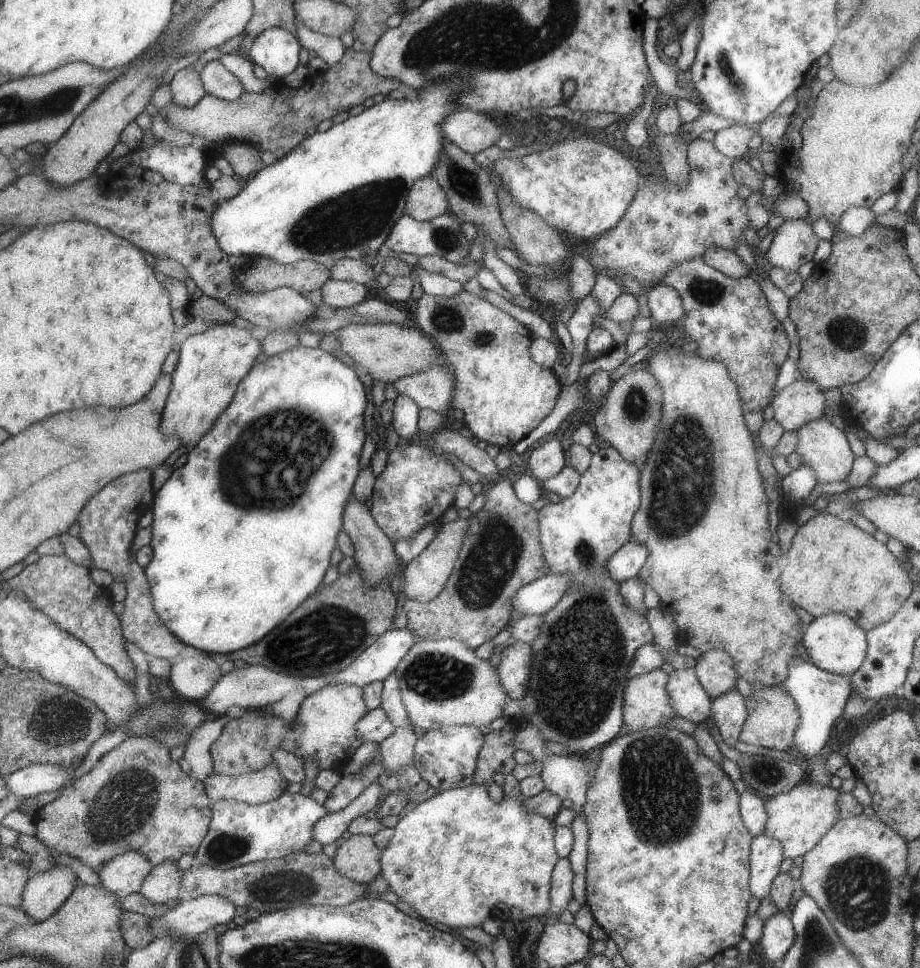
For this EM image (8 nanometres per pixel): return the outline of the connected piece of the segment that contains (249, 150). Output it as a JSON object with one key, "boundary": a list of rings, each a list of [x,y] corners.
{"boundary":[[[244,142],[224,144],[219,152],[232,165],[235,174],[247,180],[254,178],[258,172],[266,168],[262,166],[260,152],[250,144]]]}

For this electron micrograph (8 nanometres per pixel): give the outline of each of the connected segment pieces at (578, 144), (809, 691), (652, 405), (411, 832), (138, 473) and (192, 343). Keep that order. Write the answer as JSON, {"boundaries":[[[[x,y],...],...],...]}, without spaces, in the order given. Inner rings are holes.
{"boundaries":[[[[584,135],[569,139],[545,148],[532,148],[534,153],[526,156],[506,156],[502,160],[494,161],[489,170],[494,179],[500,182],[500,187],[508,188],[508,192],[523,208],[538,213],[560,233],[566,232],[590,241],[612,230],[627,214],[628,208],[635,200],[634,196],[638,194],[638,172],[632,162],[624,154],[620,154],[615,146],[608,148],[602,142]]],[[[796,656],[788,664],[788,678],[777,684],[778,688],[784,688],[784,692],[790,693],[799,705],[801,719],[795,734],[796,754],[808,762],[806,768],[810,769],[810,781],[820,786],[829,786],[832,778],[826,768],[826,757],[821,757],[820,750],[826,744],[834,722],[842,715],[848,697],[853,691],[850,678],[851,675],[840,676],[826,672]]],[[[635,367],[626,372],[609,391],[605,406],[592,413],[592,428],[600,438],[610,442],[611,447],[619,449],[624,460],[642,469],[663,419],[663,388],[646,368]]],[[[484,784],[471,785],[464,788],[453,788],[445,790],[432,796],[428,800],[418,803],[414,810],[410,810],[403,818],[401,818],[394,829],[394,836],[390,838],[388,846],[382,849],[382,871],[381,876],[388,882],[390,892],[396,894],[398,898],[406,902],[408,906],[414,908],[418,916],[430,920],[430,922],[438,922],[444,924],[452,930],[466,930],[466,928],[478,928],[486,918],[492,916],[492,910],[498,909],[498,904],[506,904],[508,908],[517,910],[525,917],[541,916],[548,912],[551,907],[551,878],[554,874],[554,868],[558,866],[560,860],[558,850],[555,848],[555,823],[545,816],[538,816],[535,812],[530,812],[524,808],[524,795],[520,798],[510,798],[510,796],[503,796],[502,802],[494,802],[488,795],[488,789]]],[[[141,468],[113,480],[91,503],[84,508],[79,522],[82,526],[81,536],[86,546],[94,554],[96,568],[111,571],[116,582],[127,584],[127,598],[124,599],[122,615],[124,636],[128,642],[134,642],[140,650],[153,657],[173,661],[186,644],[167,625],[160,620],[155,610],[151,584],[146,570],[142,570],[136,562],[135,538],[136,524],[140,516],[155,506],[154,488],[152,488],[152,470]]],[[[230,323],[210,324],[204,333],[188,335],[179,351],[179,361],[172,375],[171,394],[167,398],[167,406],[163,412],[162,429],[168,436],[178,436],[180,446],[192,450],[212,430],[216,420],[230,406],[239,383],[255,366],[254,360],[262,352],[262,344],[252,336],[252,330],[238,328]]]]}

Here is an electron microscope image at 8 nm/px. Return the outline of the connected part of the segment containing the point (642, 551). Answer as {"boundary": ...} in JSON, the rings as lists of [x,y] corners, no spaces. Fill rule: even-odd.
{"boundary":[[[631,538],[622,548],[608,559],[606,572],[620,583],[639,574],[648,556],[648,548]]]}

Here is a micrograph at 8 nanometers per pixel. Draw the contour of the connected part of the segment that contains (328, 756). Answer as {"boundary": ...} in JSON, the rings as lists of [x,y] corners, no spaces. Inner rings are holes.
{"boundary":[[[336,682],[332,686],[324,686],[309,694],[300,703],[298,714],[292,721],[293,728],[304,726],[302,736],[296,738],[298,752],[294,754],[304,763],[314,760],[319,770],[331,769],[342,773],[344,764],[349,763],[356,749],[362,744],[362,738],[356,723],[368,714],[363,688],[346,682]]]}

